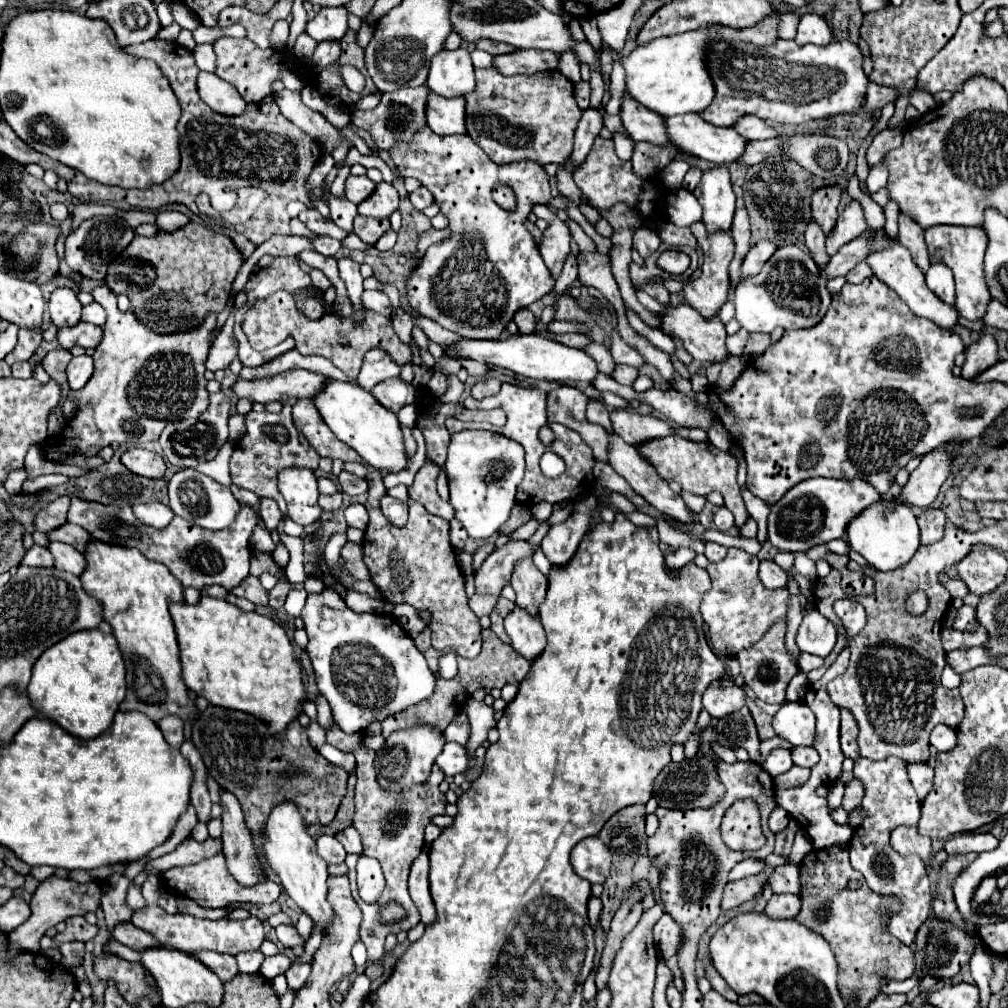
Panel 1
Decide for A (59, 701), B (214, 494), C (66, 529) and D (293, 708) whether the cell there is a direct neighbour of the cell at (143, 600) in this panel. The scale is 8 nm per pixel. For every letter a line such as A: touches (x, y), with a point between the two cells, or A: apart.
A: touches (125, 668)
B: apart
C: touches (85, 544)
D: touches (176, 639)

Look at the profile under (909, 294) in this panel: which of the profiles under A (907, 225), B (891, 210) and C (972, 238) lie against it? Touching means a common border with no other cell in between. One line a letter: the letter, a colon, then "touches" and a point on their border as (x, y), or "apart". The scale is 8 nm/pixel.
A: touches (910, 254)
B: touches (889, 236)
C: touches (957, 311)

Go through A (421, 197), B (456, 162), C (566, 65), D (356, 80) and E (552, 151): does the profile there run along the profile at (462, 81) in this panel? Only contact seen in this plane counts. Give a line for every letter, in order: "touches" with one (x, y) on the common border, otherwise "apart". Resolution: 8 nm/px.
A: apart
B: apart
C: apart
D: apart
E: touches (475, 83)

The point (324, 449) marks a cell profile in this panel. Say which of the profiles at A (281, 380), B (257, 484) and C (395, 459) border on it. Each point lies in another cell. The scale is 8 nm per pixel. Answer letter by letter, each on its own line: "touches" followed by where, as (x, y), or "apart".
A: touches (301, 398)
B: touches (301, 433)
C: touches (333, 432)

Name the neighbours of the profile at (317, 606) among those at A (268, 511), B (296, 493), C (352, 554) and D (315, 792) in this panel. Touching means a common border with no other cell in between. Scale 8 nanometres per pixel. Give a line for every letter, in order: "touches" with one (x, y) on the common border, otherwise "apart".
A: apart
B: apart
C: apart
D: apart

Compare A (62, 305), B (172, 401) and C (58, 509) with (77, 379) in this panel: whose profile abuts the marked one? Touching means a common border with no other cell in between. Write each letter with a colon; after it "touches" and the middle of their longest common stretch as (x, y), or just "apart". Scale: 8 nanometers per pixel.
A: apart
B: touches (89, 378)
C: apart

